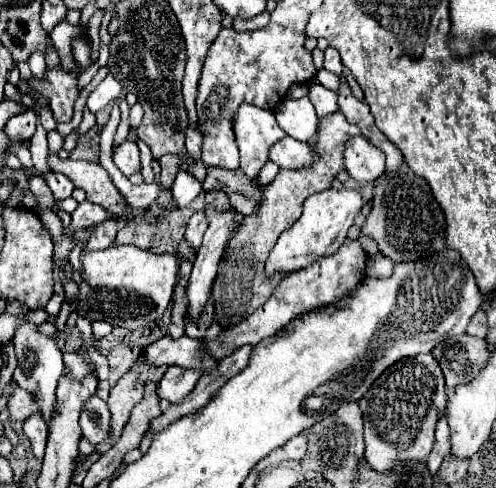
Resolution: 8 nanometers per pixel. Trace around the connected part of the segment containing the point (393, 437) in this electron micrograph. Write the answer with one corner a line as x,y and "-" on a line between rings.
421,354
399,360
397,364
393,364
393,368
387,368
387,372
373,382
373,388
369,388
369,392
363,396
359,406
363,410
363,420
365,420
365,460
371,464
373,470
387,472
401,460
425,462
435,444
435,426
447,408
443,372
437,360
433,358
433,354

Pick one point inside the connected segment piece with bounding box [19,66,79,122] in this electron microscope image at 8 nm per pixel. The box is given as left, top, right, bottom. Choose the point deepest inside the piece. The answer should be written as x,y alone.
60,87

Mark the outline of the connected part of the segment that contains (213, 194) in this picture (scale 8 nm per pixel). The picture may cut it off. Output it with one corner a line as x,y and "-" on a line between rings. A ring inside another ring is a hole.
212,190
206,194
206,205
213,204
218,210
225,211
229,207
228,195
222,190

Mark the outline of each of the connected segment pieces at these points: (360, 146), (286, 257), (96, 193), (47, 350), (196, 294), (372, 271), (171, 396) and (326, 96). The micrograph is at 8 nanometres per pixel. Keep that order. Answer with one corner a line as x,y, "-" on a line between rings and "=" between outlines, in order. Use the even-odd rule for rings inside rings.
363,136
349,140
343,156
347,174
357,182
373,182
385,170
385,154
373,148
=
329,188
317,196
311,196
305,202
305,210
301,218
279,236
273,252
265,262
265,274
273,276
277,272
281,274
293,272
313,264
323,256
331,256
333,252
337,252
343,240
347,238
347,230
353,226
355,216
361,212
361,206
363,206
361,194
355,190
=
49,152
47,162
53,172
65,174
75,184
75,188
79,186
85,190
91,204
99,204
111,214
125,214
127,218
133,218
133,210
125,204
125,200
121,200
121,194
117,188
113,188
113,182
101,164
85,160
61,160
55,152
=
25,322
23,326
17,328
15,332
15,352
17,352
17,358
19,358
19,364
15,368
15,374
13,374
13,380
17,382
19,388
27,390
35,404
39,406
41,410
41,416
45,420
45,424
49,426
51,418
53,418
53,412
55,412
55,388
57,388
57,380
59,376
63,374
63,356
55,344
53,338
49,336
43,336
35,330
37,326
35,324
29,324
=
213,206
205,210
209,216
209,230
203,236
203,244
197,250
197,258
191,270
191,280
187,288
189,296
189,310
187,318
195,320
205,306
209,294
211,294
211,284
217,276
217,264
223,256
223,248
229,242
229,236
233,236
237,222
233,220
231,212
217,212
=
377,252
375,256
371,256
371,258
367,260
367,274
369,274
369,276
385,278
391,270
393,270
393,262
391,262
387,256
383,256
381,252
=
169,366
157,386
157,396
169,400
171,404
179,404
195,388
201,374
203,374
201,368
193,370
193,368
=
313,80
309,86
309,98
311,98
319,118
333,114
337,110
337,92
321,86
317,80

